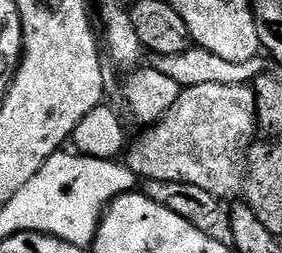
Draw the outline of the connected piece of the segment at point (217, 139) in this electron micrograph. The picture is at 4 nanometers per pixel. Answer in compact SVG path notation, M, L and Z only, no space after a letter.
M192 85L179 90L176 105L160 122L147 126L138 140L129 144L124 162L142 181L180 181L196 185L223 201L243 194L246 186L246 157L256 139L258 110L250 85Z

